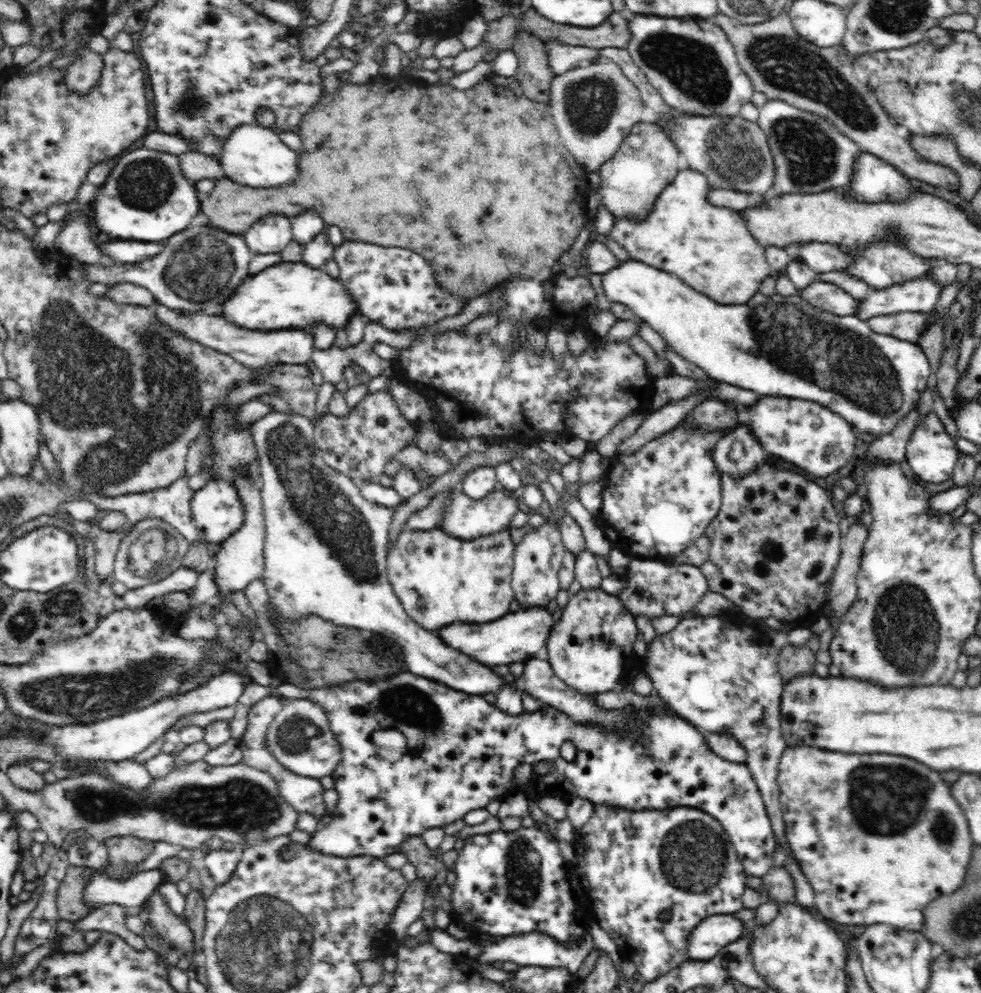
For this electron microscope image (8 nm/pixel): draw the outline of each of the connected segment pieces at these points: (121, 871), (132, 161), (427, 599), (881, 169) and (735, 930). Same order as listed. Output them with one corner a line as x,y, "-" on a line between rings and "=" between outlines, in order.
120,836
108,838
105,845
108,848
110,866
101,872
110,879
126,881
132,876
131,869
145,860
156,843
134,836
=
143,146
119,157
106,182
98,186
98,194
89,206
91,226
96,236
161,242
190,226
200,210
200,199
194,182
180,171
180,159
175,154
=
510,526
474,539
456,538
439,528
432,530
404,529
394,546
387,552
387,577
407,615
422,628
436,631
453,622
492,622
508,614
514,599
511,587
513,552
515,546
510,537
=
860,152
854,160
853,180
846,192
860,202
875,203
886,199
900,202
910,193
918,192
909,180
908,176
885,160
=
716,914
702,919
689,936
685,957
687,960
710,960
728,944
744,936
748,924
735,914

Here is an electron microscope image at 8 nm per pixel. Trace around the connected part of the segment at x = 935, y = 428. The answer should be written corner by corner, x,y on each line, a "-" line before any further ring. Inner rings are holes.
934,411
917,424
906,451
908,464
923,482
940,484
951,480
959,457
956,438
946,433

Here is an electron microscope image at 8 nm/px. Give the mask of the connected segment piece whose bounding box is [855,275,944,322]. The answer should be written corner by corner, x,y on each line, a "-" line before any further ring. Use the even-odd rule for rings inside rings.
925,275
885,289
871,289
868,296
859,301
855,315
858,319
868,322
884,314
931,313
943,289
944,286

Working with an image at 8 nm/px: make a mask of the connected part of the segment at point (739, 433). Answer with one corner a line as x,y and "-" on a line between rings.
740,423
722,436
712,450
715,466
732,478
742,478
768,461
767,452
747,426

